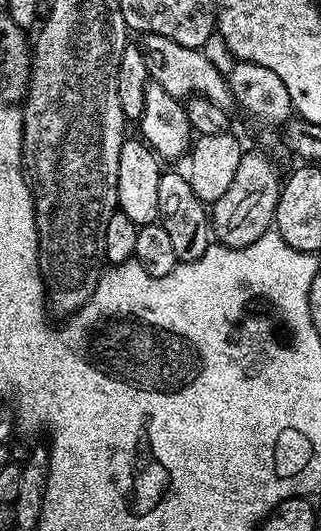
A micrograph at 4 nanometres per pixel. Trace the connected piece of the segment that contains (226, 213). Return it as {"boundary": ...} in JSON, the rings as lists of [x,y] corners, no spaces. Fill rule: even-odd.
{"boundary":[[[246,151],[239,162],[239,170],[235,170],[235,178],[231,186],[223,194],[223,198],[219,198],[211,206],[211,223],[216,243],[226,244],[229,248],[246,248],[259,242],[259,238],[263,238],[263,234],[267,234],[274,227],[282,183],[282,174],[280,176],[277,173],[276,166],[263,153]]]}

